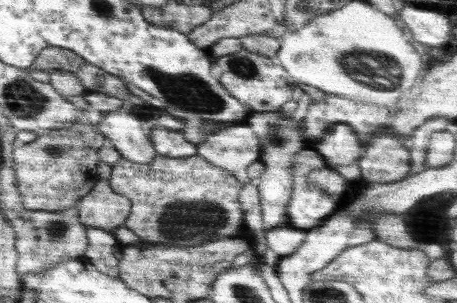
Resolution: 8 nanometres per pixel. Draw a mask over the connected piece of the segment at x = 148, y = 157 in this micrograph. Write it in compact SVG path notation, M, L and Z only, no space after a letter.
M129 106L102 113L103 116L95 117L98 129L107 135L110 145L123 158L136 163L150 163L155 155L159 155L149 140L149 125L143 118L131 114Z

